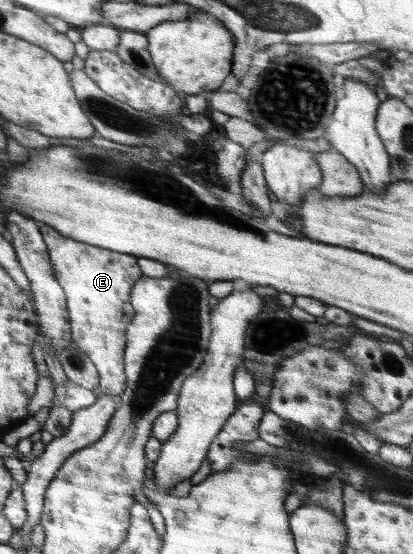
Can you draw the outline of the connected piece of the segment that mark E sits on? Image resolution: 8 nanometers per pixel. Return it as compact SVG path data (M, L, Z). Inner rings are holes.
M41 224L40 231L48 248L55 279L66 296L73 350L89 357L101 375L97 388L93 390L94 395L97 398L108 394L119 400L126 390L127 381L126 330L135 316L130 294L143 276L138 257L76 241L45 224Z

